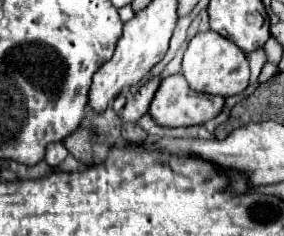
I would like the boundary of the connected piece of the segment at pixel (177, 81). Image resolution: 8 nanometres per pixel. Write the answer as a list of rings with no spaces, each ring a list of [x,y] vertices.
[[[170,75],[162,79],[152,105],[150,115],[164,127],[202,125],[214,119],[222,111],[224,99],[218,95],[196,93],[188,87],[182,75]]]

